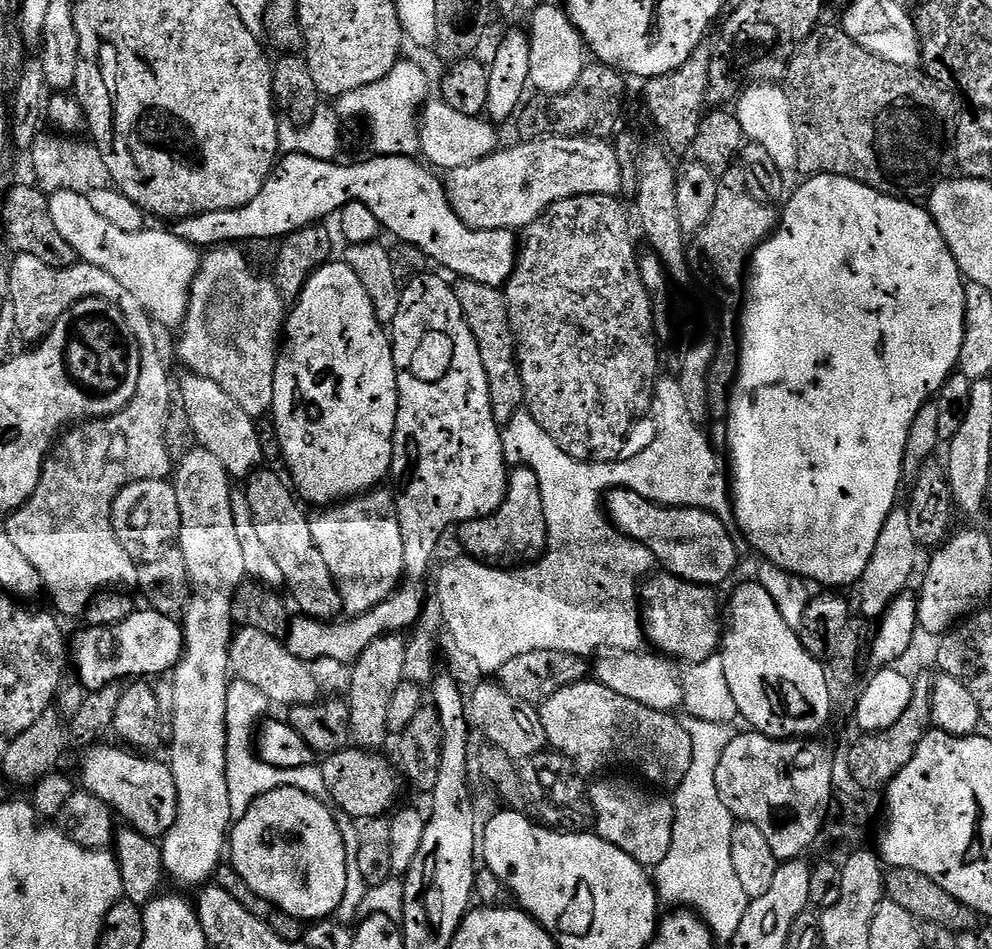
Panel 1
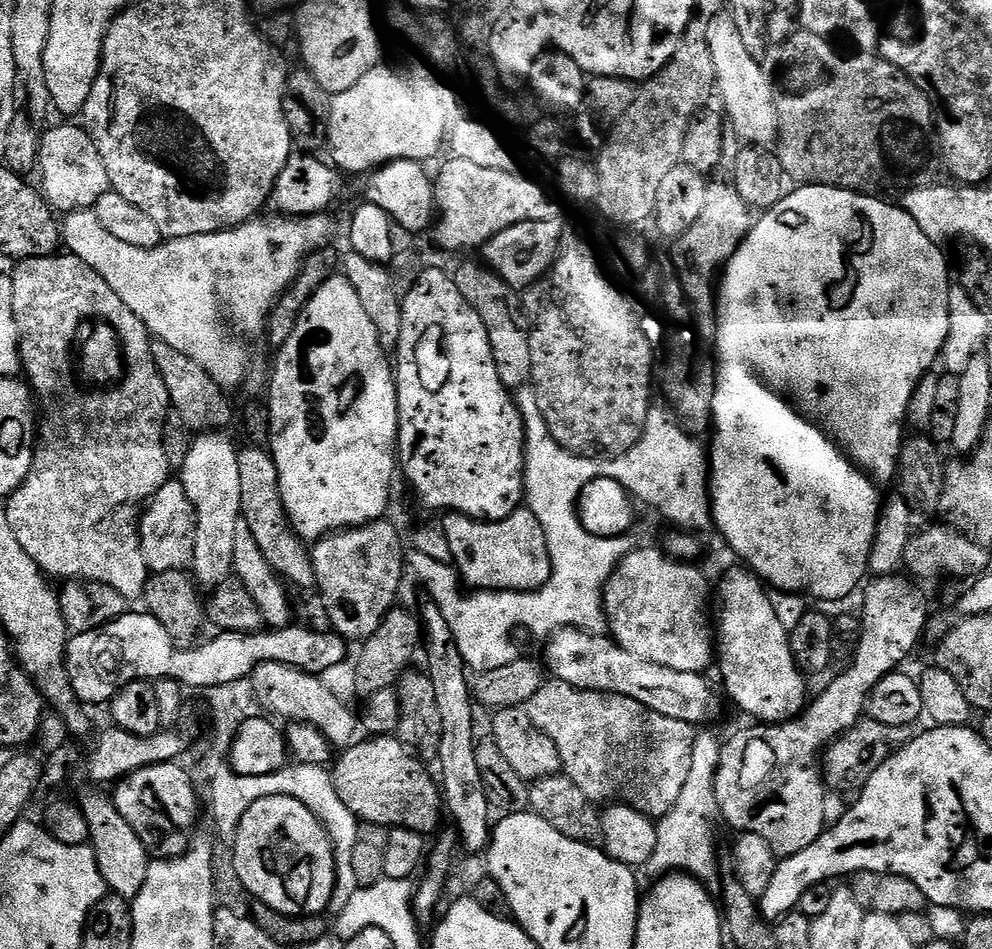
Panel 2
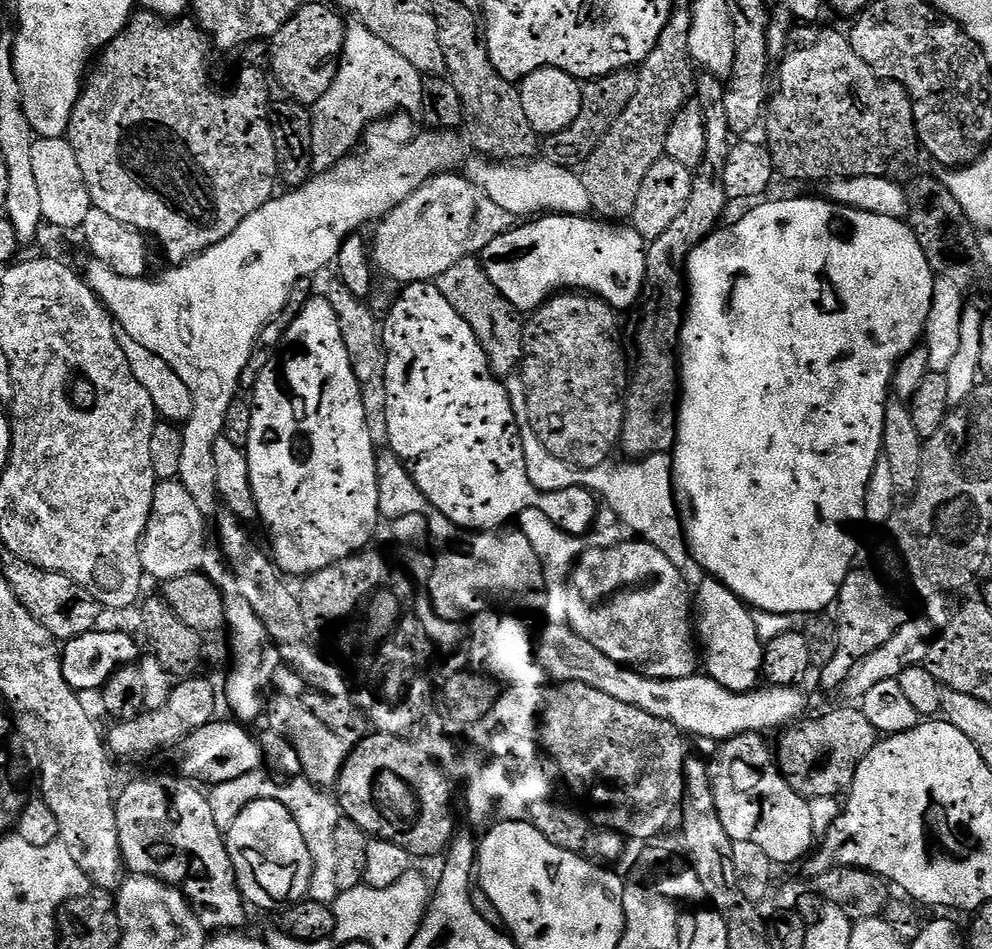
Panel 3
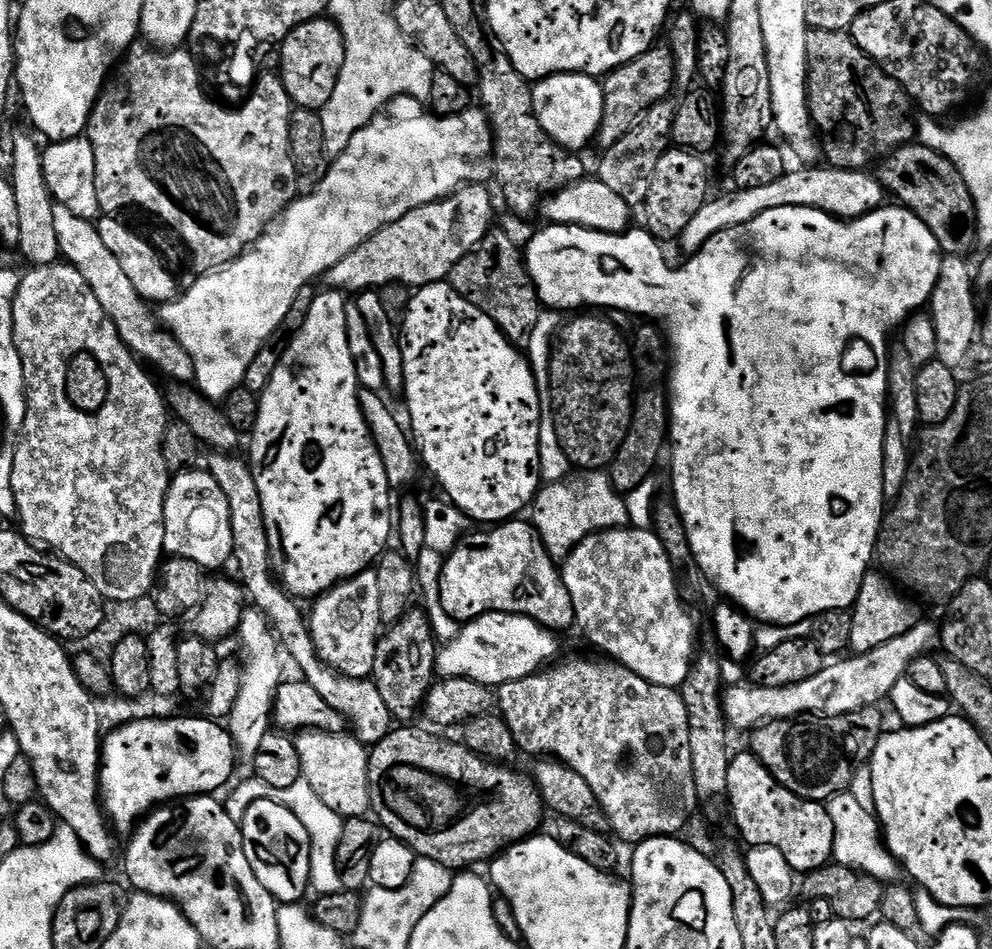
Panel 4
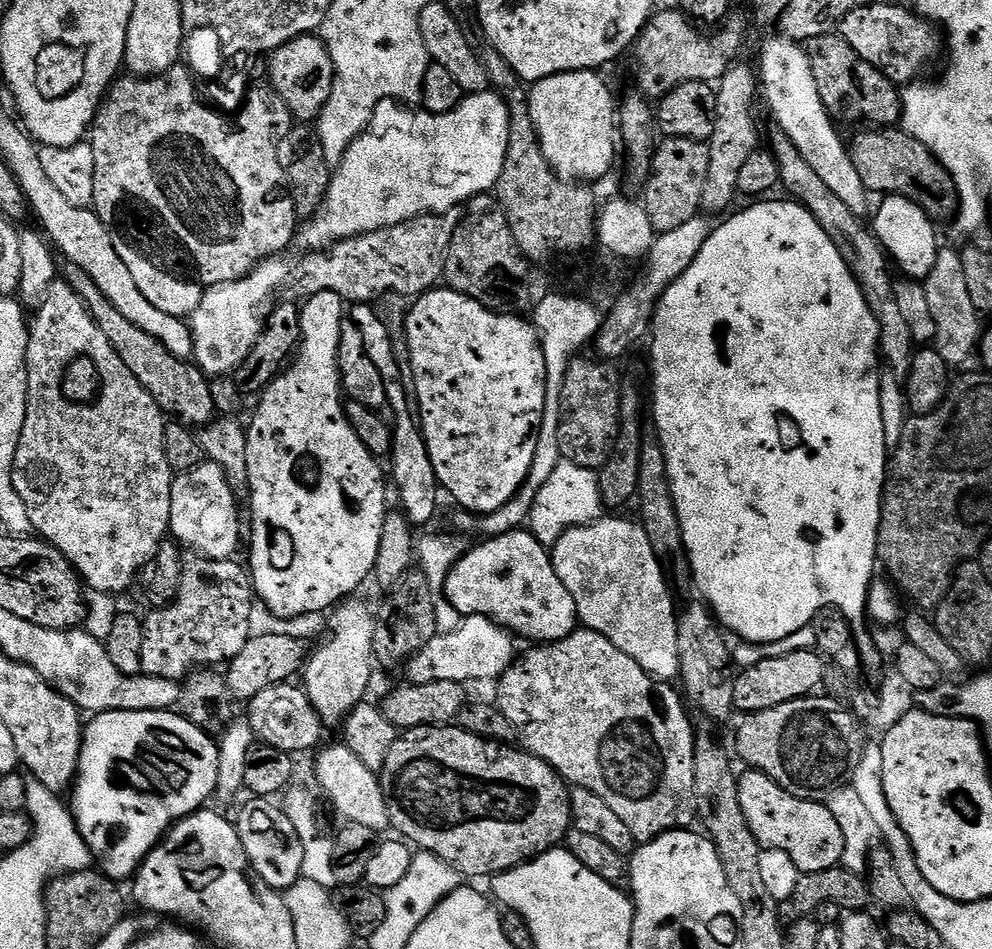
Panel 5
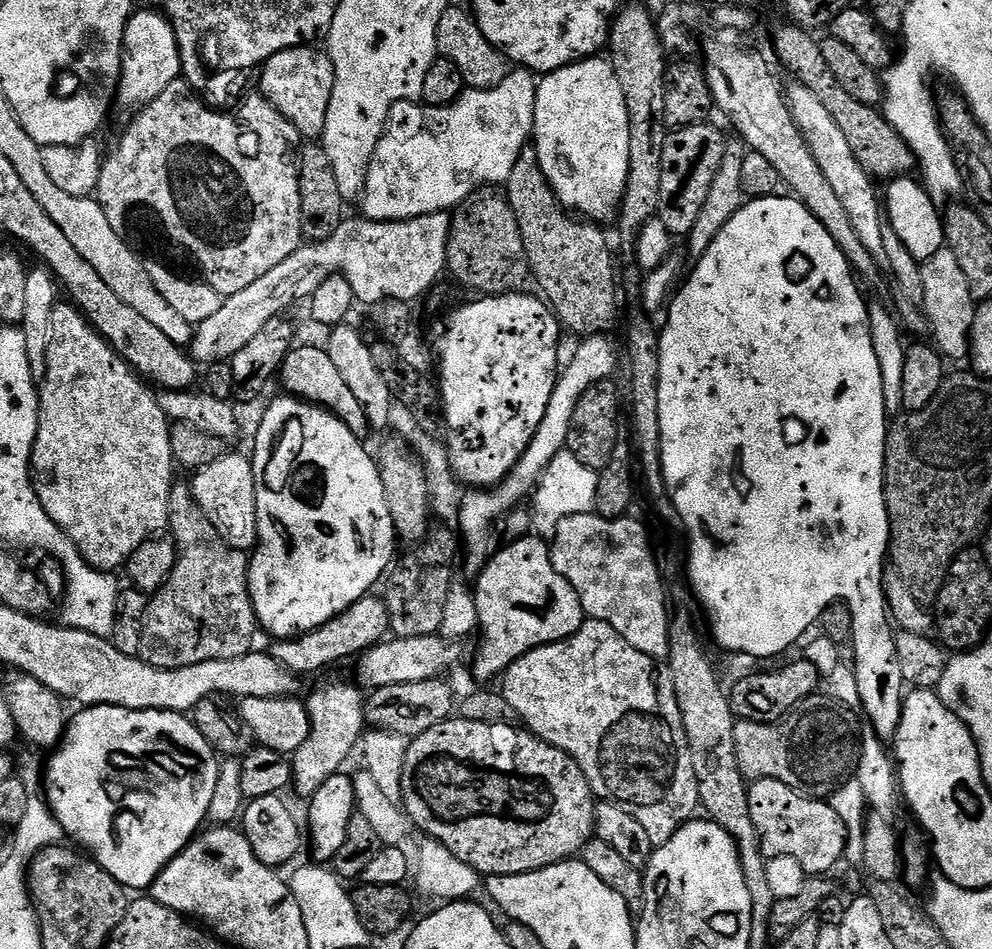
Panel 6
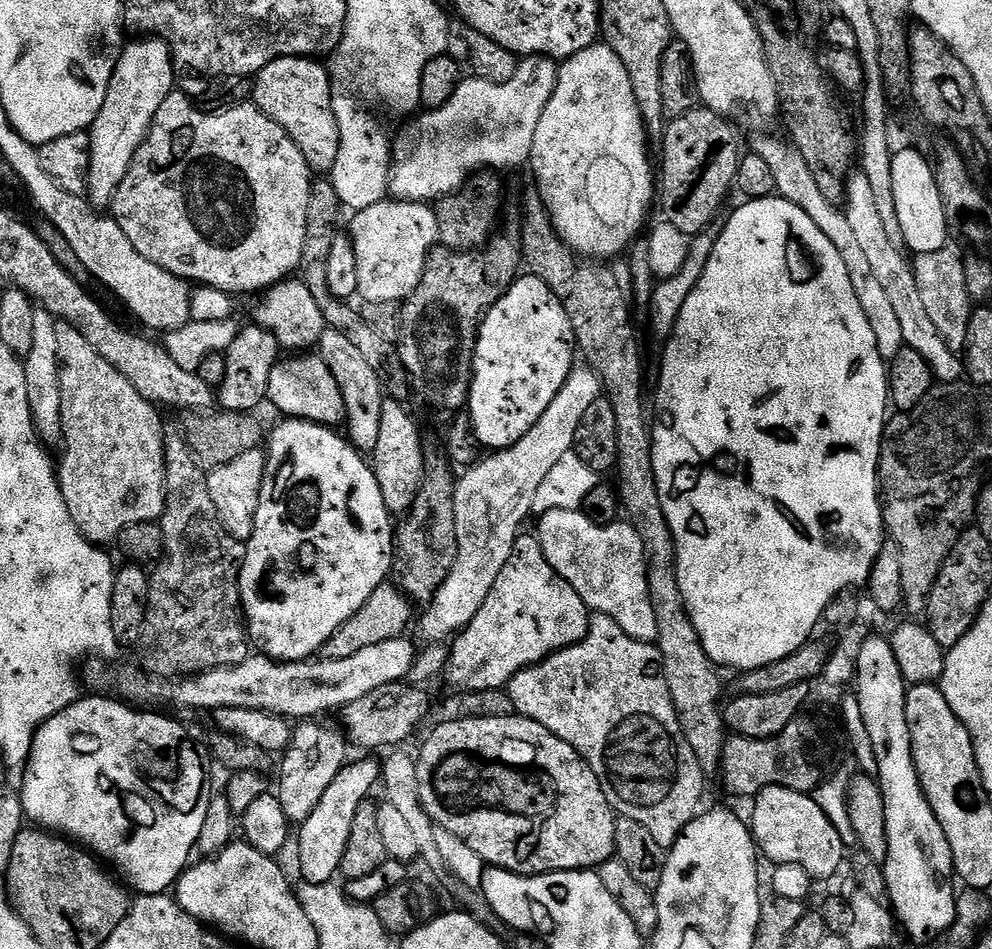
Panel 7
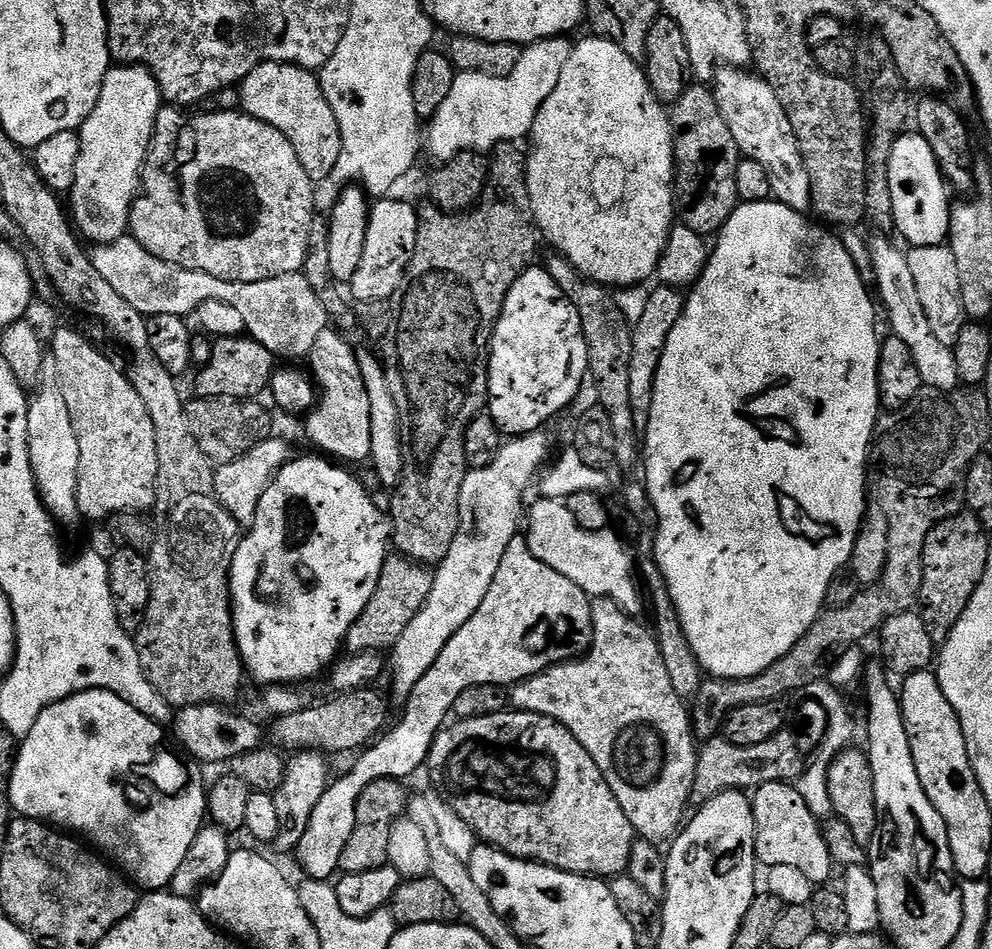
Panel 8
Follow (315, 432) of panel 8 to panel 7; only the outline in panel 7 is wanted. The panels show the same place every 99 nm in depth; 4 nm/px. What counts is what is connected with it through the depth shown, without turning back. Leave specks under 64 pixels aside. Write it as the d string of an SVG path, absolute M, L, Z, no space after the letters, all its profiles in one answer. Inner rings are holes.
M325 327L320 335L318 355L325 360L338 387L345 398L345 418L347 439L353 448L361 454L370 454L374 446L378 446L378 433L382 423L382 406L386 399L386 389L374 366L368 365L365 356L361 354L346 334L338 334L338 330Z

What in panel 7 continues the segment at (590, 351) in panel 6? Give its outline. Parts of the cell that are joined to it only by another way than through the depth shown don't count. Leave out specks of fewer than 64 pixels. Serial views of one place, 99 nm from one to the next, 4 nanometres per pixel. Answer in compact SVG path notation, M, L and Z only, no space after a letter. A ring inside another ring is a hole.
M587 366L573 367L562 390L558 390L554 402L546 406L546 414L542 414L542 418L538 418L538 422L530 426L530 430L517 444L485 455L463 473L464 477L461 475L457 479L454 490L454 522L458 534L458 554L454 558L454 566L450 566L450 574L446 574L446 582L442 582L442 586L432 595L431 602L421 611L424 613L421 616L419 613L415 621L414 632L416 628L417 634L425 640L425 645L433 646L455 637L464 631L465 626L474 618L474 614L482 610L482 602L486 602L490 590L494 590L494 582L498 582L502 566L506 566L506 562L512 556L514 542L522 534L523 528L520 527L527 522L528 516L533 515L532 507L538 486L546 474L561 461L562 456L575 449L576 435L582 417L586 415L588 407L594 406L594 402L601 399L601 396L600 379L596 373Z

